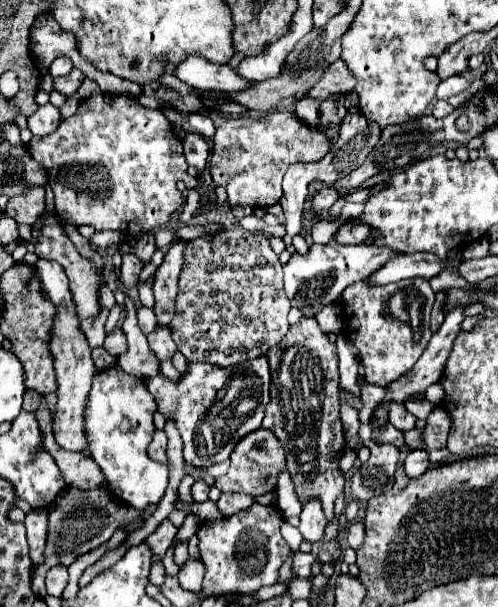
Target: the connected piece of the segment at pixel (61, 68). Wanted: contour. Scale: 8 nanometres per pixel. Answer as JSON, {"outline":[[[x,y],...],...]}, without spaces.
{"outline":[[[62,56],[62,58],[56,58],[56,60],[50,64],[50,70],[48,70],[48,72],[50,72],[52,78],[56,78],[56,76],[64,76],[64,74],[68,74],[72,68],[74,68],[74,66],[72,66],[70,58]]]}

